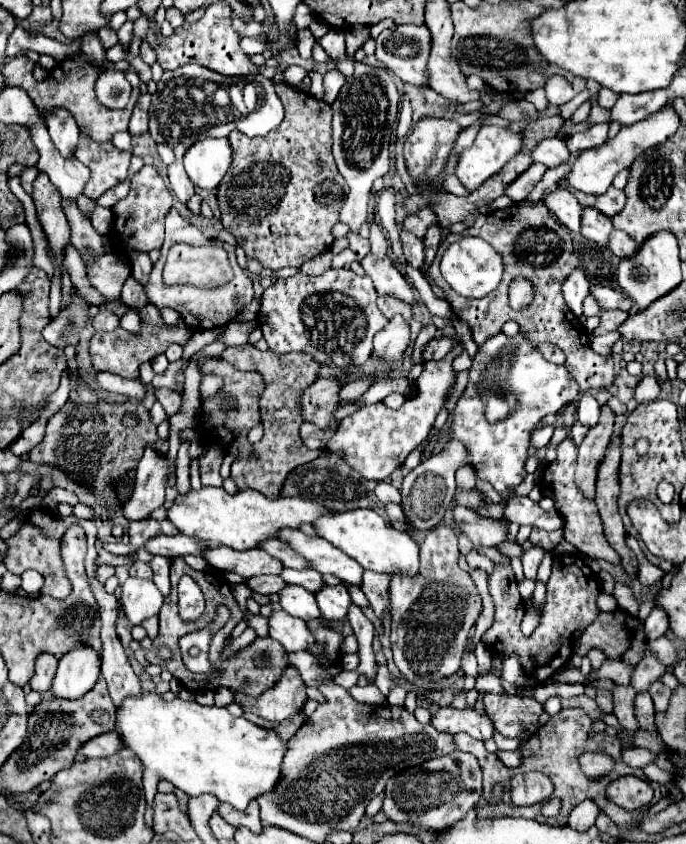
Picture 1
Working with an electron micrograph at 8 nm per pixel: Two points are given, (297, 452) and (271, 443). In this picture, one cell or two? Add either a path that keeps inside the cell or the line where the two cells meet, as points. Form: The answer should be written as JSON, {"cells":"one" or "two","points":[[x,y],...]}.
{"cells":"one","points":[[283,455]]}

